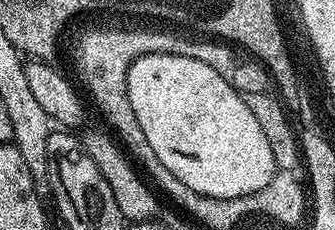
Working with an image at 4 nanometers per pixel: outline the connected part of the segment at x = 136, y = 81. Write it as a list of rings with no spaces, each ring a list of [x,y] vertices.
[[[173,52],[141,54],[128,68],[128,80],[126,81],[128,104],[132,104],[132,112],[136,112],[136,120],[144,132],[144,140],[148,140],[148,148],[152,148],[152,152],[156,152],[156,160],[160,164],[164,164],[164,168],[168,168],[168,172],[172,172],[172,176],[176,176],[176,180],[180,180],[180,184],[188,184],[188,188],[192,188],[192,192],[200,192],[209,198],[239,198],[255,194],[263,190],[274,179],[276,173],[276,167],[274,167],[275,143],[270,135],[264,132],[264,128],[260,128],[260,120],[252,112],[252,108],[248,108],[248,104],[244,104],[242,94],[236,87],[234,82],[224,80],[224,76],[220,76],[220,72],[216,72],[216,68],[208,68],[208,64],[204,64],[204,60],[196,60],[192,56],[180,56]]]

